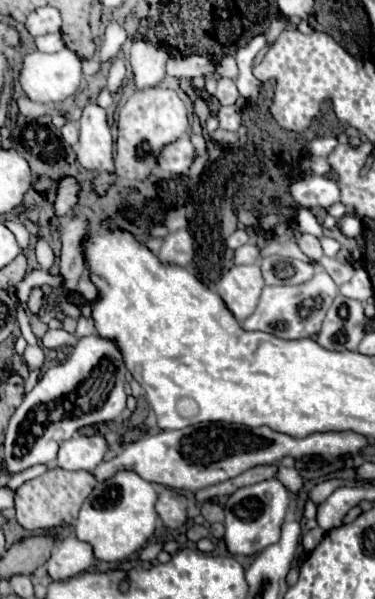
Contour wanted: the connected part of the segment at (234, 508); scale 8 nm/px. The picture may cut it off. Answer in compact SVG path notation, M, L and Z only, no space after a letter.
M268 479L232 493L224 505L224 543L230 555L254 555L280 539L280 525L288 509L288 491L278 479Z

